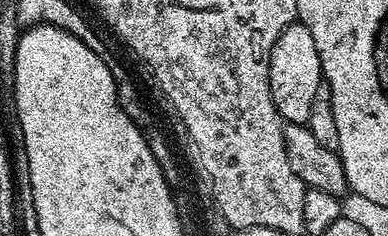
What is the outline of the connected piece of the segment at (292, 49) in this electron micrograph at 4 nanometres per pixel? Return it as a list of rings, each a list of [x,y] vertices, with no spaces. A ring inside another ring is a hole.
[[[301,22],[288,25],[280,38],[276,38],[276,46],[272,46],[270,55],[272,102],[276,102],[276,110],[286,124],[309,125],[312,102],[316,98],[316,90],[323,82],[320,54],[316,54],[316,42],[312,42],[312,34],[308,34]]]

